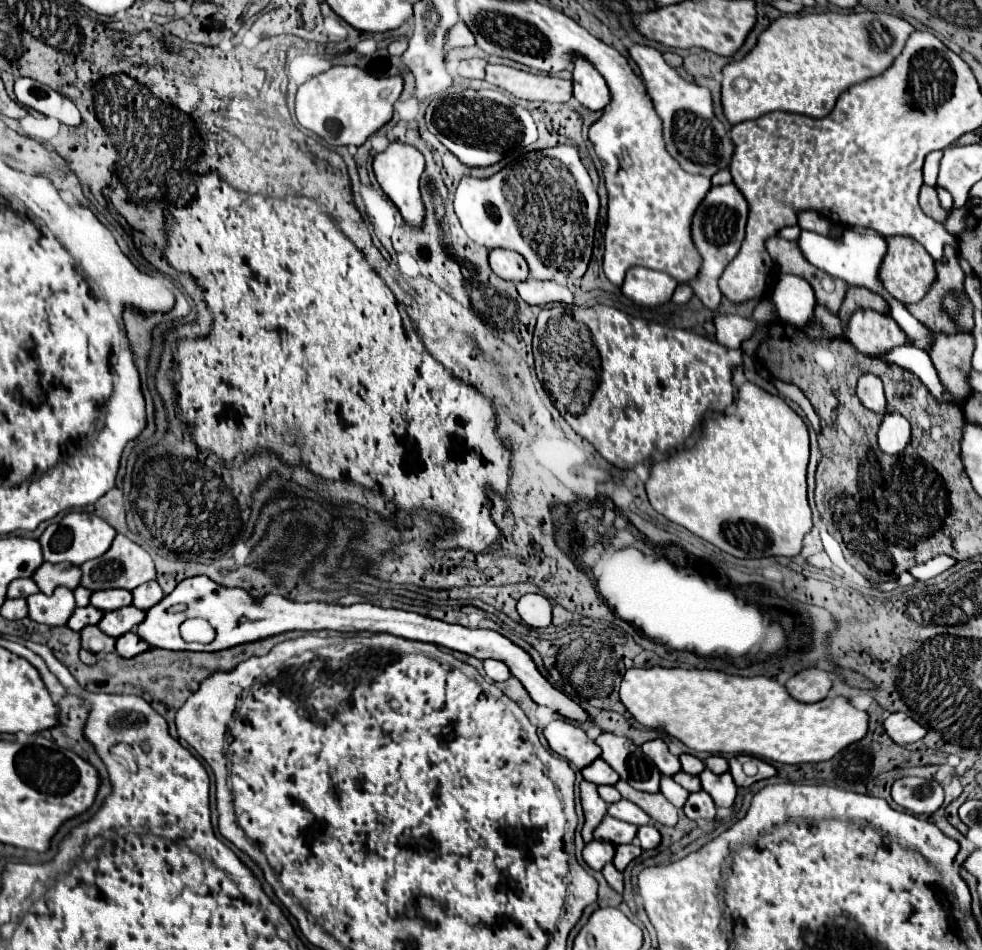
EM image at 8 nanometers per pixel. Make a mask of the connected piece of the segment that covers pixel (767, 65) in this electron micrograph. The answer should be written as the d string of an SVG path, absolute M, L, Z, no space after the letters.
M827 10L821 13L779 16L759 36L757 46L743 60L729 62L723 68L723 112L731 124L755 120L773 110L797 112L811 118L825 118L833 110L841 92L845 92L849 86L857 82L885 72L891 66L891 62L899 56L913 30L915 28L899 16L869 10L863 14Z

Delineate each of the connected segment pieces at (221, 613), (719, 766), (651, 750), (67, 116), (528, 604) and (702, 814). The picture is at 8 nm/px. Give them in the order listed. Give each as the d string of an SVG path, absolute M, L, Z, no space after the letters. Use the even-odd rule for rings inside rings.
M195 576L183 580L169 596L165 596L159 604L147 610L147 618L137 626L139 638L147 640L151 646L157 648L167 648L167 650L195 650L195 652L217 652L225 648L233 648L237 644L247 644L247 642L257 642L275 634L283 634L289 630L337 630L337 632L389 632L393 636L401 636L407 640L419 640L419 642L431 642L437 646L445 646L451 650L465 652L469 656L475 656L479 660L495 658L501 660L509 666L511 674L521 680L529 696L541 704L551 708L553 712L561 714L563 718L575 720L575 722L587 722L591 720L589 714L575 704L571 698L567 698L563 692L553 688L537 670L535 662L531 656L513 644L509 638L505 638L499 632L493 630L471 630L465 626L457 624L447 624L435 618L427 618L415 612L405 612L397 608L383 608L371 602L361 602L353 606L341 606L341 604L325 604L325 602L293 602L287 600L279 594L267 594L263 598L253 598L247 594L243 588L225 588L221 584L215 584L207 576ZM187 618L205 618L213 630L215 630L215 640L209 644L189 644L181 638L179 626Z
M709 756L705 764L707 764L707 768L709 768L711 772L715 772L715 774L723 774L723 772L729 770L727 758L723 758L723 756Z
M651 740L651 742L645 742L643 746L643 752L655 762L655 766L661 770L661 774L665 776L673 776L681 770L681 764L679 764L679 758L673 756L669 752L669 748L665 746L663 740Z
M17 78L15 80L15 96L17 102L25 108L33 108L45 116L57 118L61 124L67 126L79 126L81 114L75 108L75 104L65 98L63 94L51 90L49 86L31 80L31 78Z
M525 594L517 602L521 620L531 628L545 628L551 624L551 602L541 594Z
M703 790L695 792L695 794L689 794L687 798L687 804L685 804L685 814L687 818L691 820L697 820L697 818L715 818L715 804L711 800L711 796Z

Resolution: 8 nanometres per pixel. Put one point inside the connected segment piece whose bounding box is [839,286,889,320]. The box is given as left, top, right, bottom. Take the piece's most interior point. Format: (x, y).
(856, 298)

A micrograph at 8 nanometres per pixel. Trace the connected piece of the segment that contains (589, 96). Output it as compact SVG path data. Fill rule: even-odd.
M577 58L573 68L573 96L587 106L589 110L603 110L609 100L611 92L603 80L603 76L585 60Z

